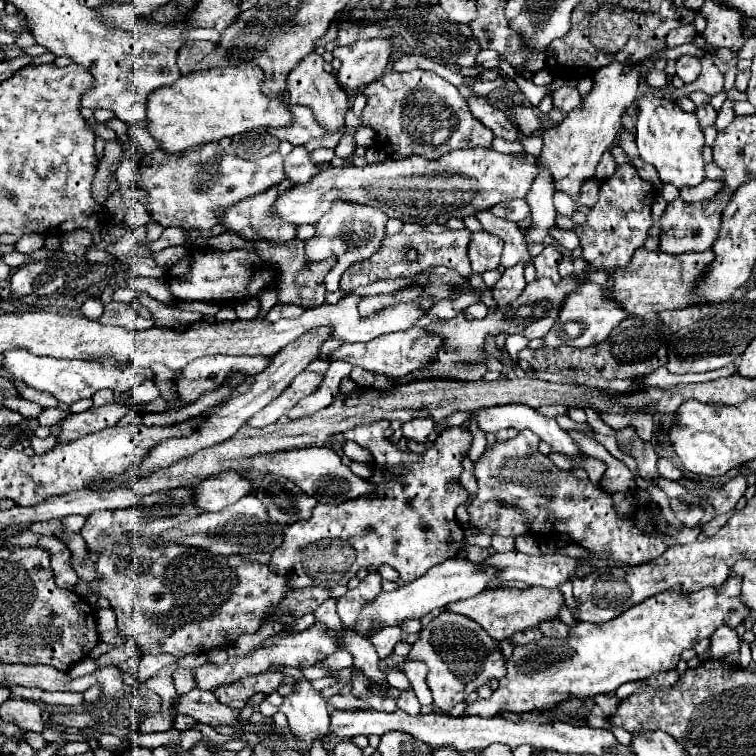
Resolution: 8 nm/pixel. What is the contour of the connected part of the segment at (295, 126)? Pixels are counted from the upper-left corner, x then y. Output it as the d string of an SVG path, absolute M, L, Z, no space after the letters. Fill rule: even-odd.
M289 105L291 111L291 125L287 127L269 127L267 131L277 137L279 141L289 141L291 145L305 145L309 139L323 137L323 129L315 125L315 119L311 117L311 109L303 109L299 105Z

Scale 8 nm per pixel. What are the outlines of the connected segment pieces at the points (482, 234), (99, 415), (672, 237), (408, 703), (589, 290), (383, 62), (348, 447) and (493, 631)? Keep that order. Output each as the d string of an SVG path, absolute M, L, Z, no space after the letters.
M479 231L479 233L471 233L471 241L467 249L469 249L473 273L485 273L489 269L499 267L503 241L487 231Z
M111 403L111 405L103 405L103 407L91 407L89 411L83 413L75 413L65 417L63 421L57 423L59 427L59 443L71 443L83 435L107 429L117 425L117 421L121 417L125 417L129 413L131 407L127 407L125 403Z
M681 197L671 201L661 215L661 233L659 233L659 249L669 255L689 253L689 251L705 251L711 249L719 229L721 229L721 213L713 211L713 201L697 201L685 203Z
M409 689L409 691L401 691L401 695L399 695L399 699L397 699L397 707L403 709L405 713L409 713L409 715L419 713L419 709L421 709L421 705L419 705L419 701L417 701L413 689Z
M587 281L577 285L561 303L559 315L555 325L551 327L551 331L543 337L545 347L561 347L561 345L571 345L577 349L585 349L591 345L599 345L601 341L605 341L611 333L611 329L615 325L619 325L619 321L623 321L627 317L627 311L623 311L623 307L619 307L617 303L613 303L609 297L601 295L601 287Z
M367 39L347 47L335 47L333 55L343 61L337 71L341 89L357 91L383 75L389 65L391 39Z
M345 440L341 445L342 452L352 461L368 463L373 461L373 457L367 449L363 449L357 443Z
M487 587L485 591L481 591L479 595L467 599L467 601L455 601L445 605L445 611L449 613L459 613L465 615L469 619L473 619L475 623L479 623L493 639L507 639L519 631L525 631L527 627L537 627L539 623L557 617L559 609L563 607L563 595L559 593L559 589L543 589L543 587L525 587L525 589L517 589L517 587Z

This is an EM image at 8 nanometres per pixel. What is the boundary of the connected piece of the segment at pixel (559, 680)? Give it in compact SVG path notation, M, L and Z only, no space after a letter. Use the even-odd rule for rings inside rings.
M729 577L721 587L705 587L697 593L685 595L679 591L663 591L647 601L627 609L627 613L621 613L619 617L607 621L607 623L577 623L569 639L553 639L543 637L539 641L531 643L517 643L513 647L513 655L507 659L507 675L499 679L499 687L493 691L489 699L477 699L475 703L467 705L465 713L469 715L483 715L483 717L497 717L505 711L515 711L519 715L531 713L531 711L547 711L555 705L567 701L569 697L575 699L589 699L599 693L613 693L619 685L631 683L631 681L645 681L655 673L663 673L677 667L679 655L685 649L693 649L695 643L701 639L711 637L721 625L737 627L745 621L749 615L747 609L743 609L739 601L739 577Z

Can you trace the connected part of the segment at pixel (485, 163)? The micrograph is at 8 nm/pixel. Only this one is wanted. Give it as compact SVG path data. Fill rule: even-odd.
M467 149L459 155L457 159L443 155L437 161L413 157L385 159L383 163L365 167L329 167L311 181L279 193L271 207L271 215L293 225L315 225L315 221L319 221L319 217L331 209L331 201L343 199L381 209L391 219L401 219L403 223L445 223L451 217L461 215L463 219L483 209L491 209L507 199L525 197L537 175L537 159L533 155L505 155L493 149Z

